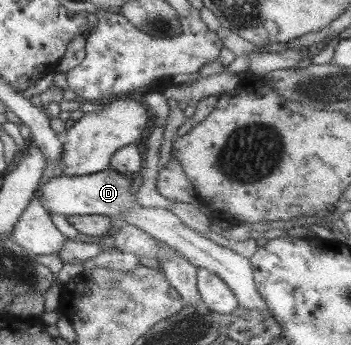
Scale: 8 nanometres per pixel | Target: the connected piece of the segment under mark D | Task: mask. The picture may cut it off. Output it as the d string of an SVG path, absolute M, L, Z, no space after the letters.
M107 169L100 173L85 176L66 177L57 175L51 181L41 184L35 191L39 202L50 214L65 216L97 214L112 218L117 225L128 224L145 231L151 238L177 250L196 268L203 268L219 276L237 297L238 305L245 310L259 311L270 315L265 300L257 291L250 259L226 247L206 239L201 233L186 227L171 211L159 208L142 207L137 204L136 191L132 190L132 177L120 175Z

